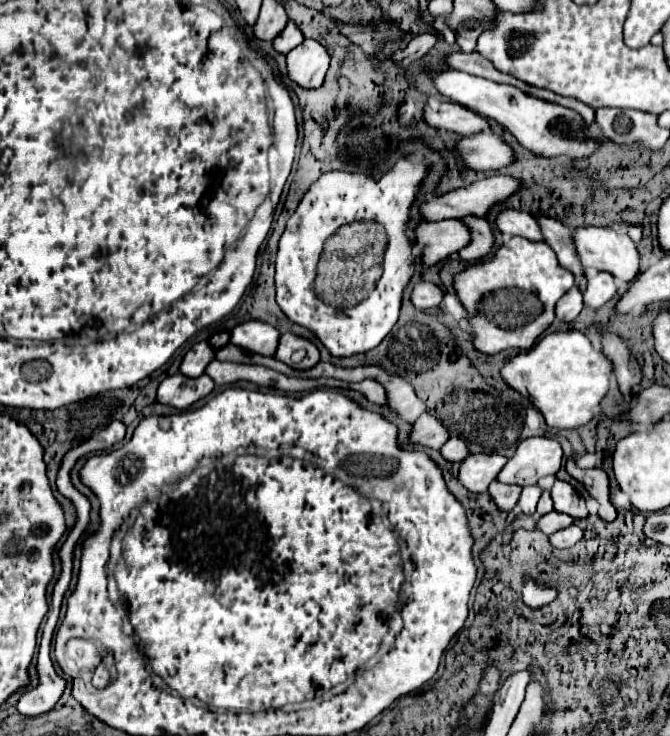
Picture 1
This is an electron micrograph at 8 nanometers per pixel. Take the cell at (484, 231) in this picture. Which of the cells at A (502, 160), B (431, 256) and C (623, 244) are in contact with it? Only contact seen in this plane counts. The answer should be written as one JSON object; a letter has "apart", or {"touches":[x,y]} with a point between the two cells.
{"A":"apart","B":{"touches":[469,234]},"C":"apart"}

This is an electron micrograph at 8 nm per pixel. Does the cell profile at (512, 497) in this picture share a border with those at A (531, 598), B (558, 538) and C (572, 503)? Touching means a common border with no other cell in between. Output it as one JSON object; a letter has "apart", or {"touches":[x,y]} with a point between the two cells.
{"A":"apart","B":"apart","C":"apart"}

